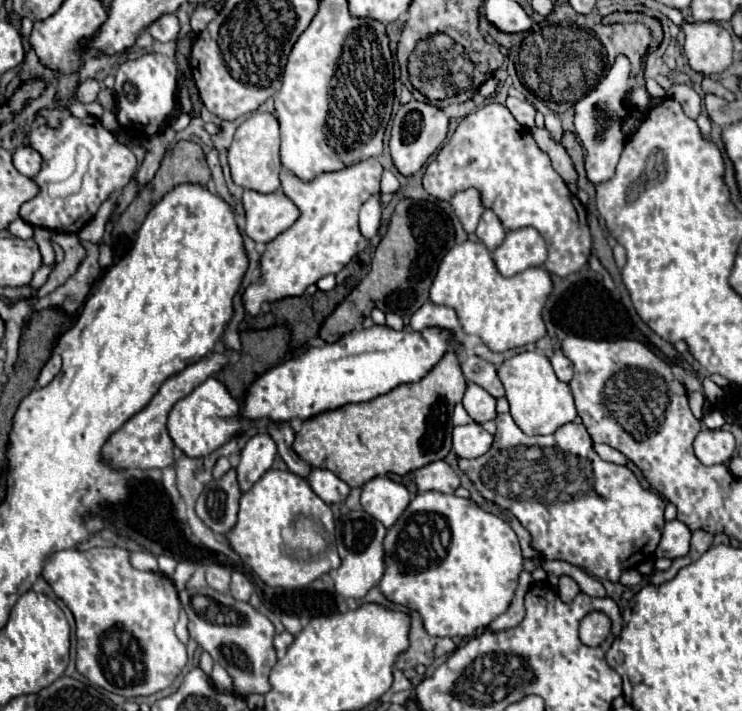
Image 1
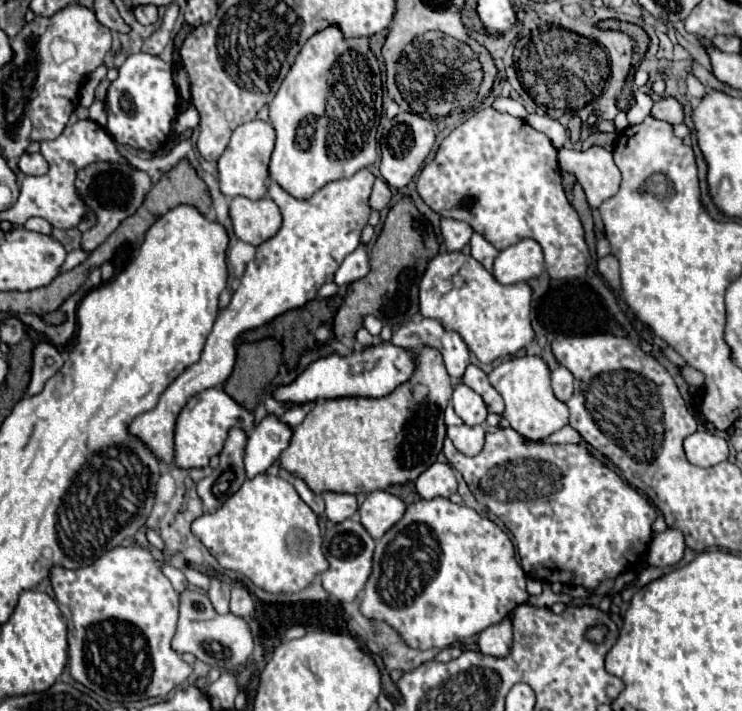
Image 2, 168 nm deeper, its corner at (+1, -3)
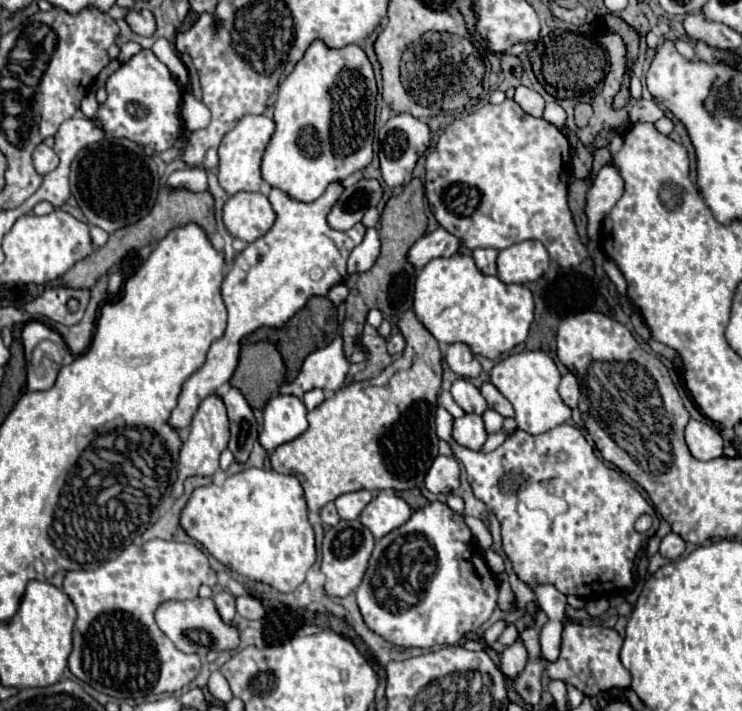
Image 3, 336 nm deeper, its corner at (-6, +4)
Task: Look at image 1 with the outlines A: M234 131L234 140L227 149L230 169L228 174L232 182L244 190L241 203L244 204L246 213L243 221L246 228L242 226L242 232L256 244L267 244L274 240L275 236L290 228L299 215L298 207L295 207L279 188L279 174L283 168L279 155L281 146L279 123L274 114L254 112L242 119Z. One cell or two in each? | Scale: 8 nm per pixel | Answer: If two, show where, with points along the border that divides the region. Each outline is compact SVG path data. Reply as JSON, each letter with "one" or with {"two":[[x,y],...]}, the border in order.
{"A":{"two":[[243,189],[253,189],[262,193],[280,191]]}}

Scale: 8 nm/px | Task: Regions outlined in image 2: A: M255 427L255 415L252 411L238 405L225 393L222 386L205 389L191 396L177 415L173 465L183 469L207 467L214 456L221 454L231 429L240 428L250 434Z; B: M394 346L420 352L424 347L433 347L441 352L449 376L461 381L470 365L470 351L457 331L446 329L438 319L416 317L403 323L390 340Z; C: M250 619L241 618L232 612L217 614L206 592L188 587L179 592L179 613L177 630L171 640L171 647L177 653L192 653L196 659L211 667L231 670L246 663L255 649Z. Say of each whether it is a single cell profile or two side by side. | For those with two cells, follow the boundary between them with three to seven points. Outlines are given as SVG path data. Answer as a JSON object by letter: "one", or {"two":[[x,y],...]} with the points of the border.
{"A":"one","B":"one","C":"one"}

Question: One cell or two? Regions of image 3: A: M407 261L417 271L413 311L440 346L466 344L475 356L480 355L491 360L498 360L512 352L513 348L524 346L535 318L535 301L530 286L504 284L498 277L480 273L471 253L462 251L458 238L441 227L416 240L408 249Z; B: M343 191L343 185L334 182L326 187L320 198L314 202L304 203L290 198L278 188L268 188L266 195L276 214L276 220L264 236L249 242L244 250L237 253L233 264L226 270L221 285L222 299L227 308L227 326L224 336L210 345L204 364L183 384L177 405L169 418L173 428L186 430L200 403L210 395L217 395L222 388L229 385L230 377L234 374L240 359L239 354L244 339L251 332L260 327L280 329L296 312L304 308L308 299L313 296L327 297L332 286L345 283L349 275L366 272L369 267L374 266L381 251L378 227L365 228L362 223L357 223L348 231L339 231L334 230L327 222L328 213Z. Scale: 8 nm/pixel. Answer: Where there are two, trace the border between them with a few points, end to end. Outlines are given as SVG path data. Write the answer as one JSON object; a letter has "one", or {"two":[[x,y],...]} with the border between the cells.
{"A":{"two":[[462,251],[448,257],[430,259],[417,272]]},"B":{"two":[[367,228],[361,240],[349,253],[346,261],[346,268],[349,274]]}}

